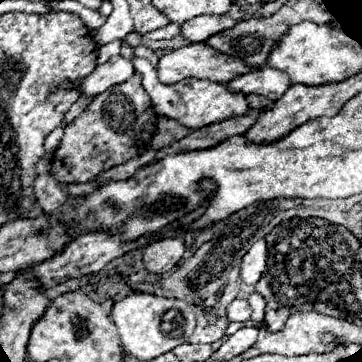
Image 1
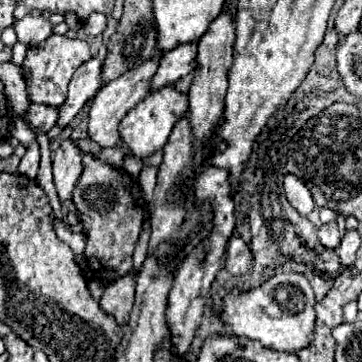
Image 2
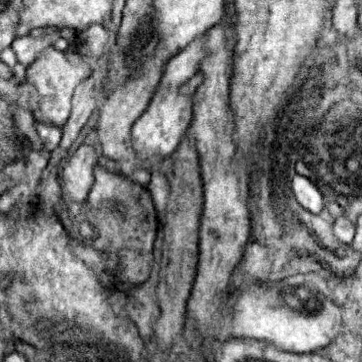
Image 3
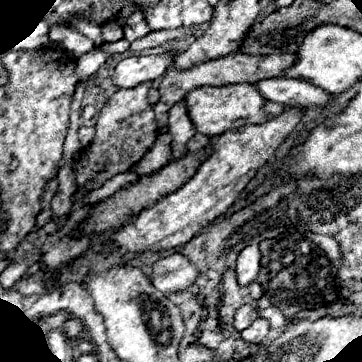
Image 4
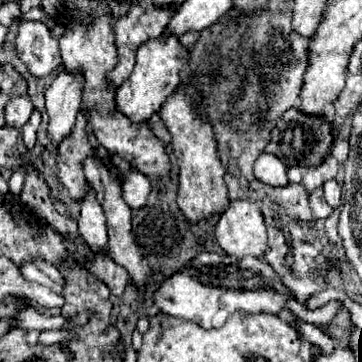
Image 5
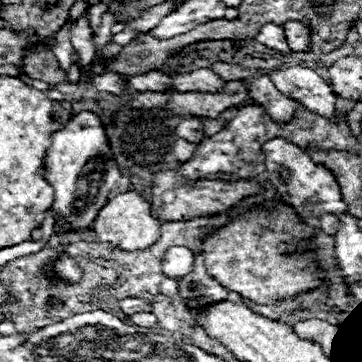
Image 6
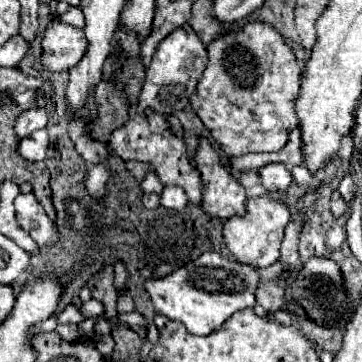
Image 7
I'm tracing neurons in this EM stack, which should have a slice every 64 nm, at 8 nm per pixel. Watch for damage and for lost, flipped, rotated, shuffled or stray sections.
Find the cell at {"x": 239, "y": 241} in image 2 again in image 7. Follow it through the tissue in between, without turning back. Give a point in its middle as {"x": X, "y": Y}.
{"x": 256, "y": 239}

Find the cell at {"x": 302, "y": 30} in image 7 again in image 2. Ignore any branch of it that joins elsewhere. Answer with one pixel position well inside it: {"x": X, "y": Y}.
{"x": 348, "y": 20}

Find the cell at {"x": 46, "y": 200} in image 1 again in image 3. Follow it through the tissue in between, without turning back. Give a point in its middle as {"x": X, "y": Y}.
{"x": 144, "y": 305}

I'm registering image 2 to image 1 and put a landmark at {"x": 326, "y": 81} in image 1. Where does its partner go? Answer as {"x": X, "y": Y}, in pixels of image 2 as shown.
{"x": 209, "y": 21}

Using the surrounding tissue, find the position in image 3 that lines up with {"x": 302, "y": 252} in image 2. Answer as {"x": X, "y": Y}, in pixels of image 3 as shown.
{"x": 316, "y": 251}

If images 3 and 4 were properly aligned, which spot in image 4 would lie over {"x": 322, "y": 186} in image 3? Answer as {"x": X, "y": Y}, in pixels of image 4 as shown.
{"x": 264, "y": 273}

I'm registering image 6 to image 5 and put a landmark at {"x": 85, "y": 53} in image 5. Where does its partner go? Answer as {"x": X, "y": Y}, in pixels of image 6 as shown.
{"x": 339, "y": 114}

